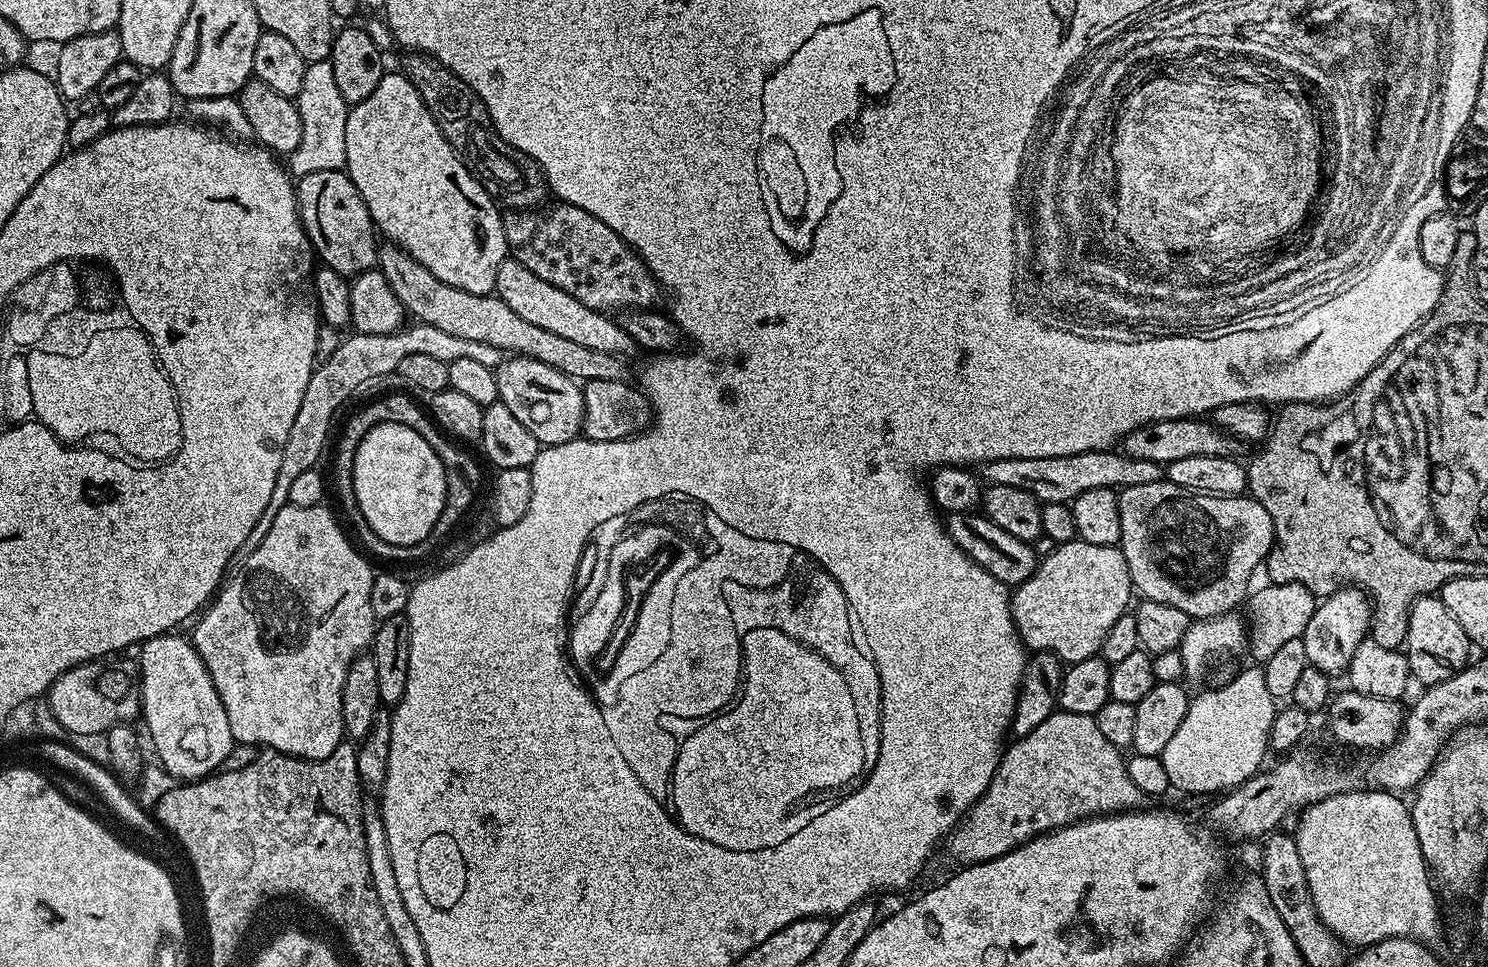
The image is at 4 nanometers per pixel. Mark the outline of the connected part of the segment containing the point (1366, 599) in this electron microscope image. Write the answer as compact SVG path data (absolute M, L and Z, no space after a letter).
M1345 586L1337 590L1333 596L1323 597L1317 603L1302 637L1309 665L1327 672L1333 678L1339 677L1339 672L1340 675L1347 673L1355 650L1369 635L1371 627L1372 600L1367 592L1355 586Z

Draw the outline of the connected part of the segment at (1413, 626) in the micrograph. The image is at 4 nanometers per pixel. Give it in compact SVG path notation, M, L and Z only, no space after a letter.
M1439 595L1420 596L1412 603L1406 655L1413 681L1421 680L1421 685L1427 686L1446 682L1446 678L1454 678L1454 674L1468 667L1470 663L1468 651L1470 645L1466 630L1458 626L1458 618L1454 618L1454 614L1446 610Z

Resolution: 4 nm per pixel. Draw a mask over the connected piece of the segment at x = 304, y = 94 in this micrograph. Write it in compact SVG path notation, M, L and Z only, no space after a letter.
M328 60L305 67L302 90L294 99L302 118L302 142L298 142L298 150L290 157L291 175L299 178L306 174L318 174L318 170L343 169L346 162L346 122L339 115L336 117L338 97L332 83L332 66Z

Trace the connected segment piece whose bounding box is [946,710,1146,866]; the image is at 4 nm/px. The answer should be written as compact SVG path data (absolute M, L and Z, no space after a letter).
M1053 710L1046 722L1013 741L1013 744L1011 741L1005 747L994 778L982 798L978 798L968 815L947 837L948 856L956 866L993 860L1010 850L1021 848L1027 840L1035 840L1037 836L1052 832L1055 828L1077 824L1080 820L1091 820L1094 816L1127 814L1139 809L1143 805L1140 803L1145 803L1144 793L1130 780L1125 753L1110 746L1110 742L1098 731L1095 716Z

